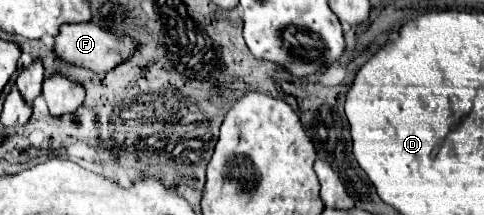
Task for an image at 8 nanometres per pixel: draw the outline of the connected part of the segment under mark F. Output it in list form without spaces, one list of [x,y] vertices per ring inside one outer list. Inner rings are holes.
[[[85,22],[85,24],[65,24],[65,28],[61,28],[59,36],[55,38],[55,54],[63,60],[67,60],[69,64],[75,66],[83,66],[89,68],[93,72],[109,72],[115,66],[127,62],[133,52],[137,50],[137,42],[129,36],[115,36],[109,30],[99,28],[93,22]]]

